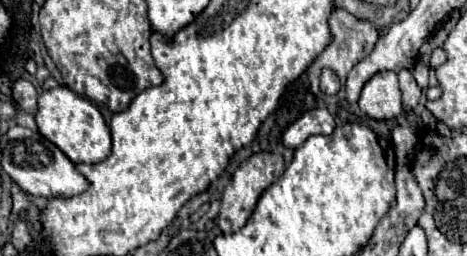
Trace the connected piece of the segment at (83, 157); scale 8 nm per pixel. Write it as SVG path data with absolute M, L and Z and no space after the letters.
M56 87L42 91L38 97L36 123L40 133L52 141L72 163L98 163L110 155L110 129L98 111L98 107L84 97L76 95L68 87Z

